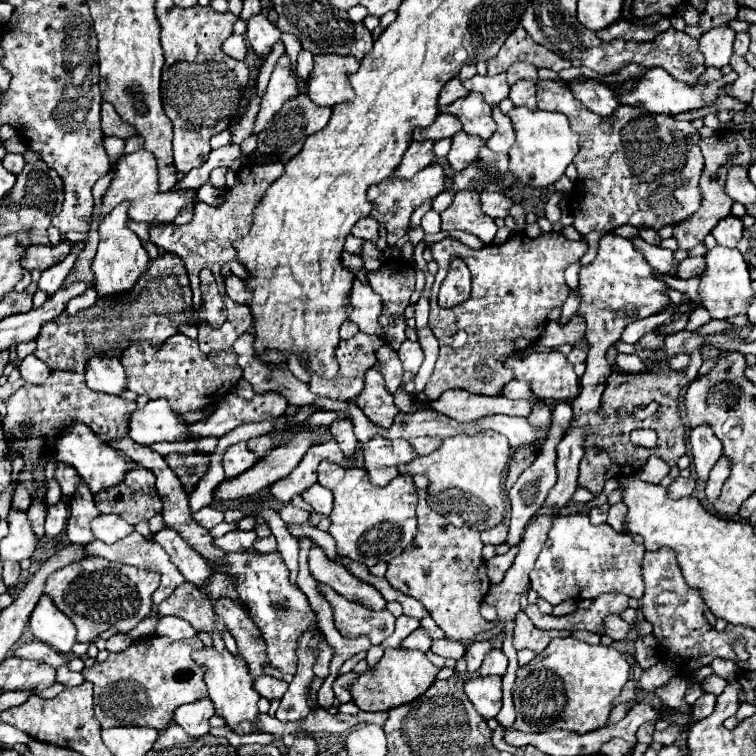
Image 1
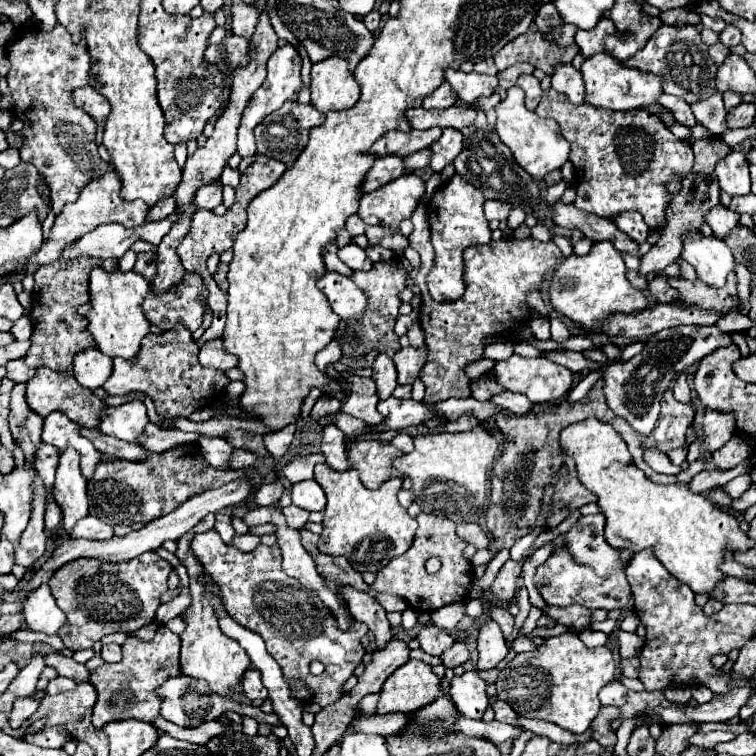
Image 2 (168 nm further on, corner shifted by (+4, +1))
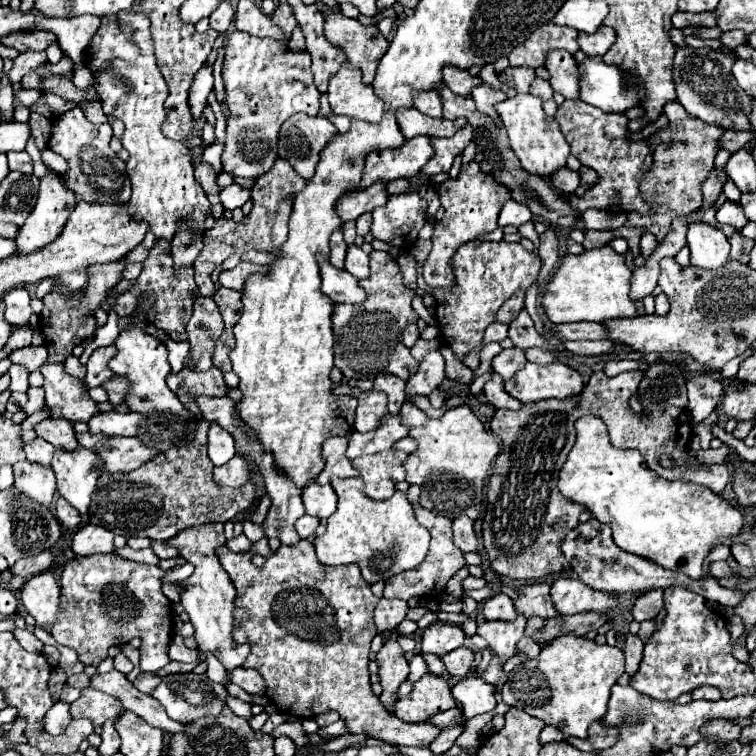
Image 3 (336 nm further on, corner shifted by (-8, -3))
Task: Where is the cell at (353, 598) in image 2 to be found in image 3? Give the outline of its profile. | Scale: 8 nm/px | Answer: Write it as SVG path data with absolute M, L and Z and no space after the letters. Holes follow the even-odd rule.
M396 638L386 640L382 650L376 654L376 662L378 662L378 676L380 676L380 686L382 686L380 702L384 704L388 712L394 712L394 702L398 700L396 692L400 684L406 682L408 678L408 662Z

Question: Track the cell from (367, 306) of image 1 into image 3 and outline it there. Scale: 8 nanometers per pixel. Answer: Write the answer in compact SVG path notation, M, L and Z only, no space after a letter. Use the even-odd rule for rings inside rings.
M318 254L318 266L320 266L320 276L322 276L322 292L332 300L332 302L346 302L346 304L360 304L366 298L366 292L360 288L358 280L346 272L334 268L322 254Z

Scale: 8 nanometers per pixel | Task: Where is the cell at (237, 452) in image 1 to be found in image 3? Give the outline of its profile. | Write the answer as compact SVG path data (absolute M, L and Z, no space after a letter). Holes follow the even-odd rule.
M212 422L208 430L208 456L214 462L214 466L226 464L230 458L234 458L234 454L236 450L234 450L232 434Z

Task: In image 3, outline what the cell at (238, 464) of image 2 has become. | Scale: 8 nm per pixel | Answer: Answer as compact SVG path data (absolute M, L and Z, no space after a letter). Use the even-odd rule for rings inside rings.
M234 456L230 462L226 462L224 466L214 468L214 482L218 486L230 486L230 488L238 488L242 484L246 484L250 478L250 470L248 464L240 458Z

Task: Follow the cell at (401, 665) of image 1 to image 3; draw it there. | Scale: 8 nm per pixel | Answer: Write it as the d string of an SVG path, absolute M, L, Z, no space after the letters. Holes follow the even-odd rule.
M424 674L418 682L414 682L414 690L396 702L394 714L402 722L424 722L434 714L456 708L456 700L452 698L450 686L442 676Z

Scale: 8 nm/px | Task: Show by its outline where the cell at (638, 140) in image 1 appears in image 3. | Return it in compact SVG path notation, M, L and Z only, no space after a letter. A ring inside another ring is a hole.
M564 100L558 106L558 112L554 116L560 124L560 130L566 136L566 142L570 144L570 152L580 160L582 166L588 166L598 172L598 182L592 186L582 198L578 198L574 193L563 193L569 203L584 212L588 208L598 208L606 210L618 202L618 206L624 212L640 212L648 214L650 206L642 200L638 184L644 178L644 174L652 166L652 148L648 146L646 140L632 142L628 138L628 118L624 114L606 114L594 106L588 106L586 102L580 100Z

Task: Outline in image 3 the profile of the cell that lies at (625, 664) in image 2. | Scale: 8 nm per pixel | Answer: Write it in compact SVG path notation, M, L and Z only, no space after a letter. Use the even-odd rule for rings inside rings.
M634 634L626 636L624 642L624 654L626 654L626 674L636 674L638 666L640 666L640 658L642 658L642 640Z

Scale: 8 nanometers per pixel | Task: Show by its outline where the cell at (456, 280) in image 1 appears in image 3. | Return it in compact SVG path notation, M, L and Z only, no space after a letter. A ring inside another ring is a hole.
M476 160L462 164L458 178L442 182L440 186L434 186L434 188L440 196L440 210L434 218L432 252L424 262L424 280L432 288L444 288L444 286L452 284L452 268L450 268L452 254L464 242L496 230L498 212L504 206L504 202L508 202L512 196L506 186L500 186L490 174L484 174Z

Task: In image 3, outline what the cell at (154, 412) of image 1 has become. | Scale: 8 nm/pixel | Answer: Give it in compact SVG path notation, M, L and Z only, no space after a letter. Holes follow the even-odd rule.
M116 410L100 412L88 420L90 434L104 434L104 436L136 436L138 426L142 422L140 414L128 412L120 414Z

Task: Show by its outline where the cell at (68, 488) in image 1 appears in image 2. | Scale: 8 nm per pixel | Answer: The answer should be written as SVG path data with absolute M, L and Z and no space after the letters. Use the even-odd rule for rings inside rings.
M40 444L40 450L36 450L36 470L40 470L40 476L44 478L44 486L50 496L54 488L54 474L58 460L60 460L60 452L54 446Z

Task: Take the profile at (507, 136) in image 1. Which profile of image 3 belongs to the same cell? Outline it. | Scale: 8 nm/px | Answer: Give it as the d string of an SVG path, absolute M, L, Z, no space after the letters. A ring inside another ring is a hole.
M482 82L476 86L476 90L472 90L472 100L476 102L476 108L481 113L489 116L490 118L498 118L496 110L494 110L494 104L506 100L506 94L502 90L496 90L492 88L490 84Z

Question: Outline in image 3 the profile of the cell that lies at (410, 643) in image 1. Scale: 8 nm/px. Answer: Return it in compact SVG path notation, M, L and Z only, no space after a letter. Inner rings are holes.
M338 720L338 722L334 722L334 724L326 726L326 728L320 728L318 734L326 738L326 736L344 736L344 734L348 734L348 732L344 730L344 720Z

